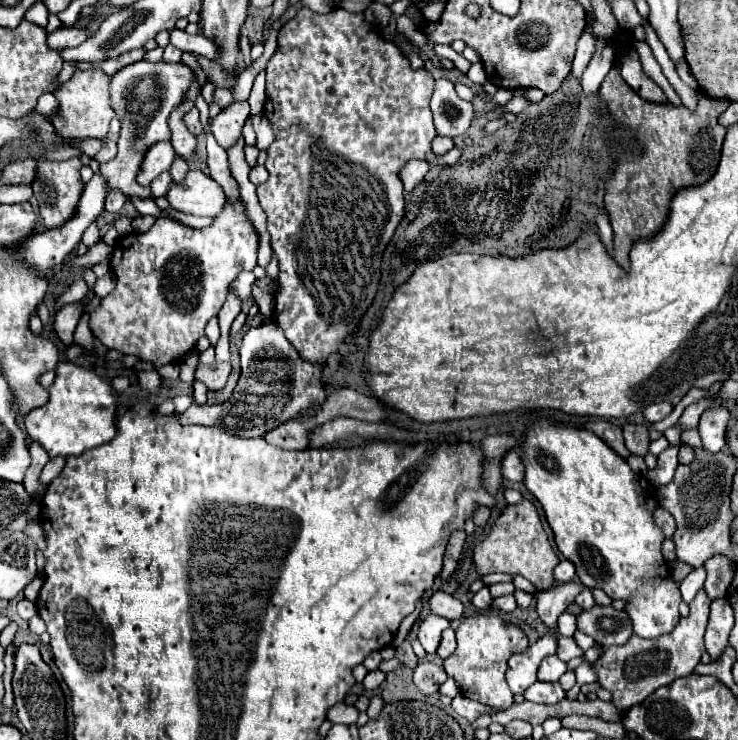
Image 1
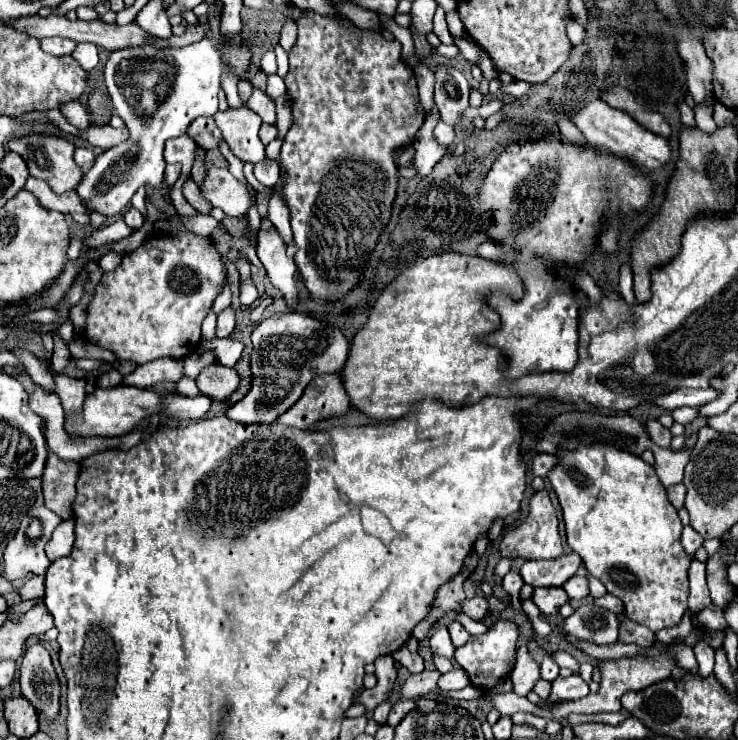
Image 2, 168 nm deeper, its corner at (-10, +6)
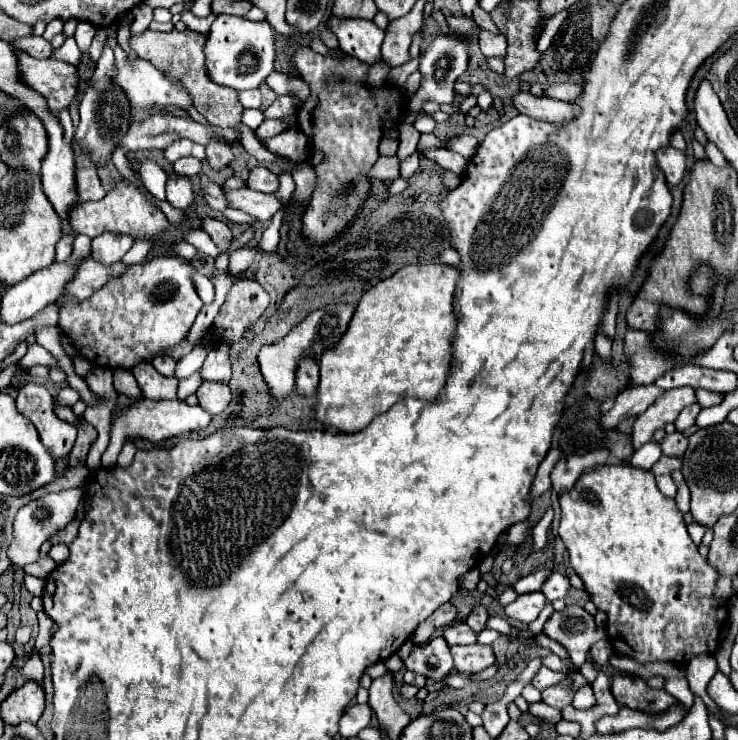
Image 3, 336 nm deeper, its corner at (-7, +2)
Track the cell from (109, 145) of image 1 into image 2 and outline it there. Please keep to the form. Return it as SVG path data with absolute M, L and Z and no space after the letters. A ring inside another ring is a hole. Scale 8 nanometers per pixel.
M90 126L84 132L80 130L78 136L84 138L94 148L108 150L108 148L124 142L128 138L128 130L126 128L112 128L112 126Z

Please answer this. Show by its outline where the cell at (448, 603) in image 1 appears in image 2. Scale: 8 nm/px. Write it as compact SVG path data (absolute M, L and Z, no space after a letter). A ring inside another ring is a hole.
M482 596L466 598L466 600L462 602L462 612L468 614L470 618L474 618L474 620L482 620L482 616L486 614L486 610L488 610L488 602L486 602L486 598L482 598Z

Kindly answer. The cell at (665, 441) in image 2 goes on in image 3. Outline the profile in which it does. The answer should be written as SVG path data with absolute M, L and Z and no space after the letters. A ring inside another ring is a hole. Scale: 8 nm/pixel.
M673 432L673 434L667 434L661 442L661 448L663 448L663 454L665 456L675 456L675 458L683 458L685 450L687 450L687 438L681 434L681 432Z

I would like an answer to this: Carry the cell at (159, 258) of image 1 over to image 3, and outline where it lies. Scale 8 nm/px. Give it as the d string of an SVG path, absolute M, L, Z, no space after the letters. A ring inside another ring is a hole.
M153 258L145 264L131 266L121 278L111 280L101 290L97 290L87 300L77 300L73 296L61 296L57 300L59 306L59 322L57 326L71 338L79 356L89 360L99 368L133 368L151 352L169 348L187 338L195 316L199 314L203 302L195 292L191 274L195 272L193 264L183 258Z

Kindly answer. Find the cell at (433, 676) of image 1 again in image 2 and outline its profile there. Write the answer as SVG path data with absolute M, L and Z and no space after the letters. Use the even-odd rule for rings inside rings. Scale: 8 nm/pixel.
M424 670L424 672L420 672L420 674L410 676L410 678L406 680L406 684L402 686L402 696L416 700L416 698L420 698L420 696L424 696L424 694L428 694L428 692L434 692L440 676L442 676L442 674L440 674L438 670Z

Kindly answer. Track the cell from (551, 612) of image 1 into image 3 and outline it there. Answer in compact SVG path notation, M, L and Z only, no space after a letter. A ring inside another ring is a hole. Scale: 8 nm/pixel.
M529 592L529 594L521 594L517 596L511 604L505 606L505 616L515 620L515 622L523 622L523 624L529 624L533 622L541 608L545 606L545 596L541 592Z

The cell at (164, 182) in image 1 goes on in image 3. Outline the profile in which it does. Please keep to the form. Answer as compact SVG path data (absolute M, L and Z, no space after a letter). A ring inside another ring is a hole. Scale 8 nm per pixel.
M187 156L187 158L181 158L173 164L175 168L175 174L179 176L187 176L187 178L193 178L197 174L201 174L201 160L199 158L193 158L193 156Z

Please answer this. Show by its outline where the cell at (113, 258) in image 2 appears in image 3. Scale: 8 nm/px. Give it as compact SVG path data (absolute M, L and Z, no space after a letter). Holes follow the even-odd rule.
M154 239L150 240L136 240L131 249L121 259L125 264L133 265L143 263L147 260L147 254L152 245L155 243Z

